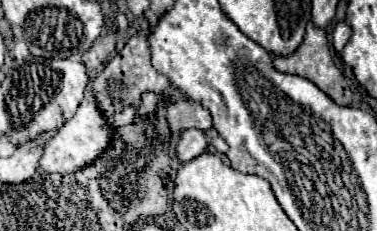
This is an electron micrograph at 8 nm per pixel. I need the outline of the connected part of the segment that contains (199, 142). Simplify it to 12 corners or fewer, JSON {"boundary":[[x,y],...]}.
{"boundary":[[199,129],[183,133],[177,145],[181,161],[191,161],[207,149]]}

